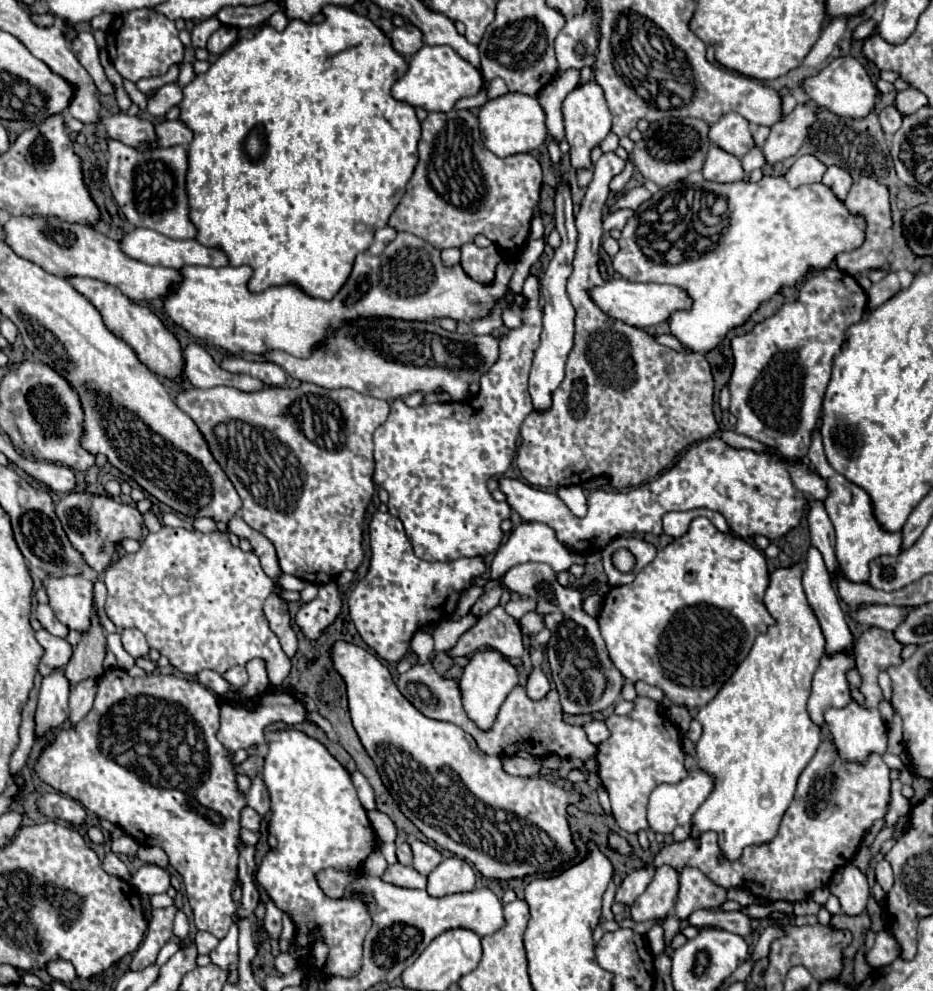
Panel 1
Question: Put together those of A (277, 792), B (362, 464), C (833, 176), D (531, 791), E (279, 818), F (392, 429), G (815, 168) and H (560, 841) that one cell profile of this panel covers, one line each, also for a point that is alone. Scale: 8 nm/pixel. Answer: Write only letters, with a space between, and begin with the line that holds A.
A E
B
C
D H
F
G

